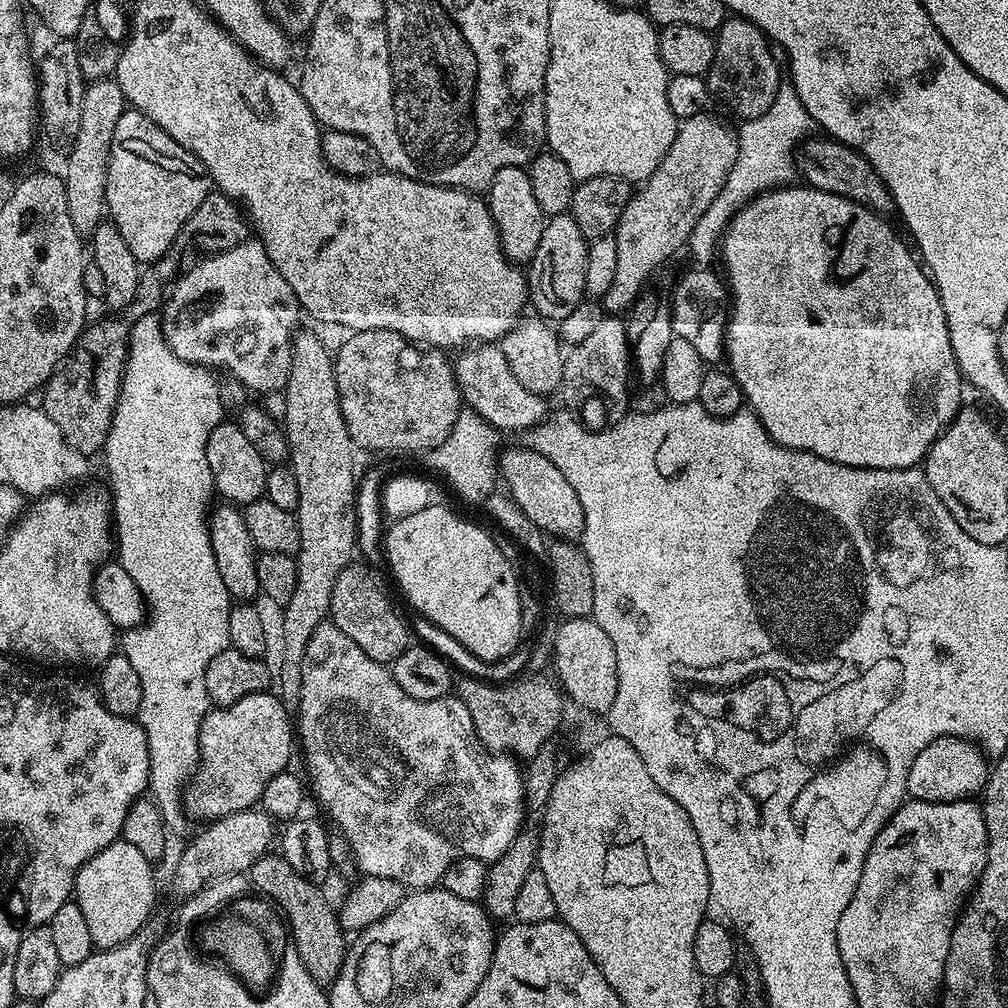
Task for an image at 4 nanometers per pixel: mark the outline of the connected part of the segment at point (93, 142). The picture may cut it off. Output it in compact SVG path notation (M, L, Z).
M115 78L91 81L84 89L82 98L82 123L78 125L78 138L74 138L74 146L67 149L68 161L64 164L62 175L66 186L66 202L70 210L70 222L74 222L74 230L78 230L81 238L91 237L92 231L101 224L106 216L106 174L110 162L110 146L114 142L114 126L118 126L118 118L126 110L126 101Z

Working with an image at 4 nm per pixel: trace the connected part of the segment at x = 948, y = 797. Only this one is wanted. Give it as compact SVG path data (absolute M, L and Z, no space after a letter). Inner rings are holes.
M943 736L930 742L930 746L914 758L914 766L910 766L908 775L908 796L935 804L967 800L983 793L989 771L990 764L985 753L973 741L962 740L958 736Z

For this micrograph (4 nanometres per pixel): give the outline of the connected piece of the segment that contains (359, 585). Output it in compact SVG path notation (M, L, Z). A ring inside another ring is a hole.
M353 562L347 564L338 574L338 582L334 582L334 594L330 598L330 620L351 638L358 642L370 658L374 658L379 664L391 665L410 646L410 628L398 613L392 609L386 593L380 589L376 576L364 564Z

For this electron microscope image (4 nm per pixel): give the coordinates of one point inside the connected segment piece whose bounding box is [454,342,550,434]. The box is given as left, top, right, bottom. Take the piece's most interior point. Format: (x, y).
(488, 386)

